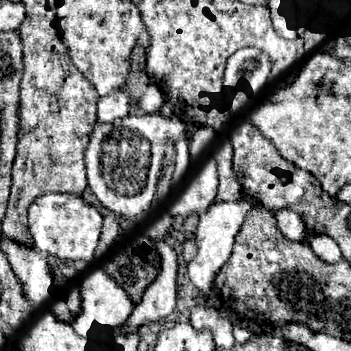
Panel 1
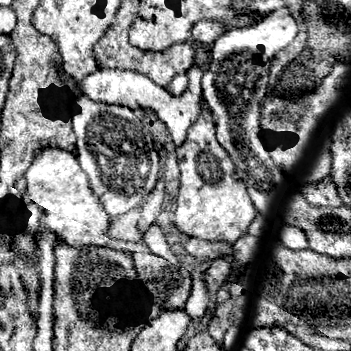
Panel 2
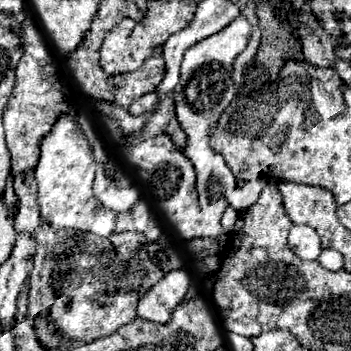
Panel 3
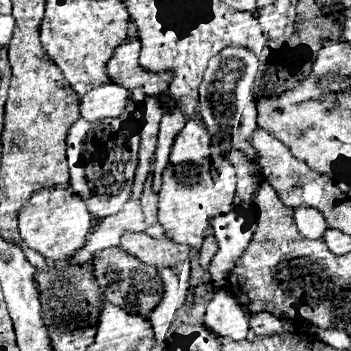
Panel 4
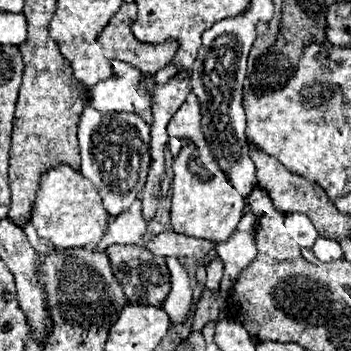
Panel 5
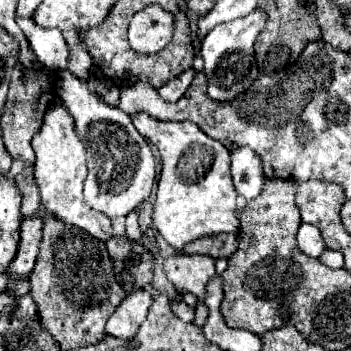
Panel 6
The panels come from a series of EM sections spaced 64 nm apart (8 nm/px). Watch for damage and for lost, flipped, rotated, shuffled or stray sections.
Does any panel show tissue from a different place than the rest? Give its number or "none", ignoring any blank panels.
none

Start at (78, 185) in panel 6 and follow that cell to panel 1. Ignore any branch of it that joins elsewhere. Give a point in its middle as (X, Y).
(64, 224)

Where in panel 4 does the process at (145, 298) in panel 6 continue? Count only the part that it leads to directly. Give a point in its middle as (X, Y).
(123, 342)

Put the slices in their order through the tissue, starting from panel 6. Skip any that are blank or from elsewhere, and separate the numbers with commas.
6, 3, 2, 5, 4, 1

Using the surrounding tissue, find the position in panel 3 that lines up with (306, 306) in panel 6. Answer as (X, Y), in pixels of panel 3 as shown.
(302, 307)

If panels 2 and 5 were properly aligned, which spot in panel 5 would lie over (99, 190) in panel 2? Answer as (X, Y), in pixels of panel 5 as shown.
(102, 195)

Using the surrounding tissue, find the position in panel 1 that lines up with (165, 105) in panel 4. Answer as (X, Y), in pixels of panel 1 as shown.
(184, 106)

